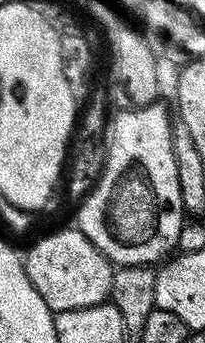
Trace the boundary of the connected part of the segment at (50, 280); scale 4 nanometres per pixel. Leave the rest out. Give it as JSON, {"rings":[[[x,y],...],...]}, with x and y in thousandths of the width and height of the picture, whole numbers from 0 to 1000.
{"rings":[[[371,662],[190,688],[117,738],[127,799],[195,872],[268,915],[493,889],[537,863],[546,764]]]}

